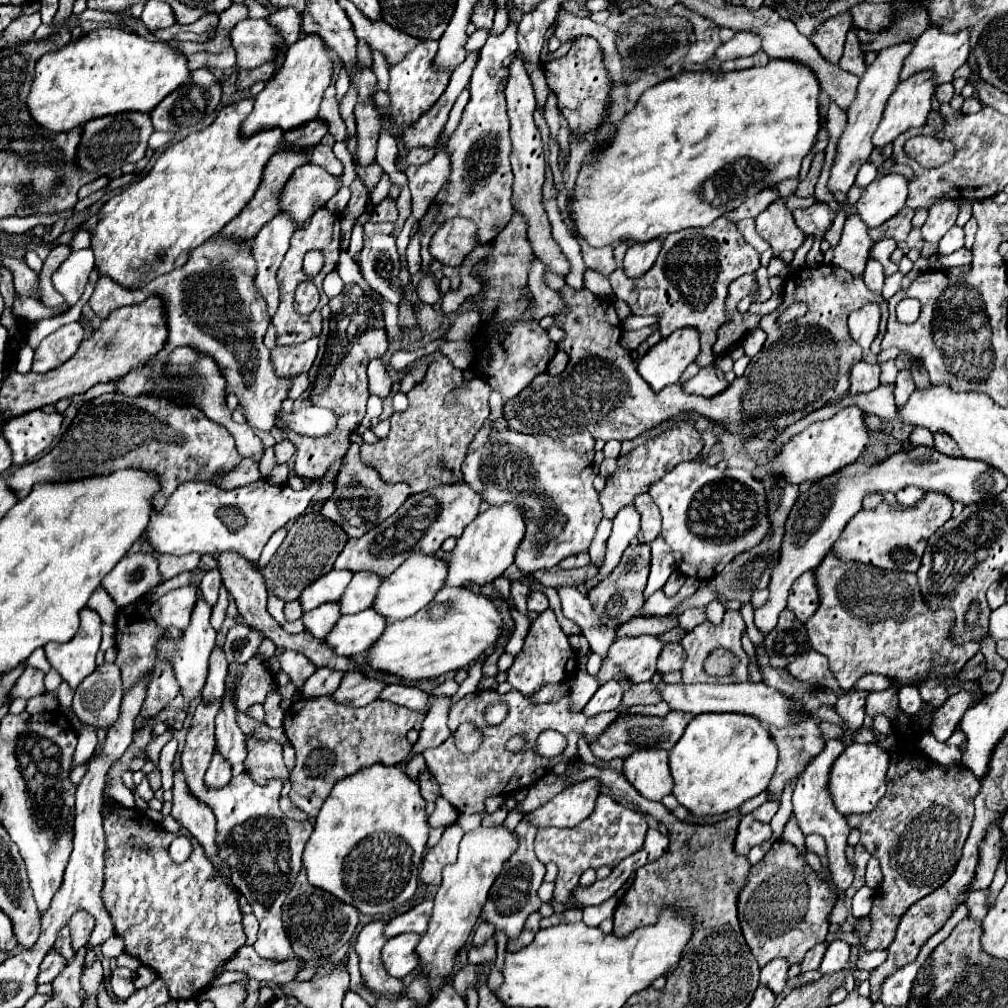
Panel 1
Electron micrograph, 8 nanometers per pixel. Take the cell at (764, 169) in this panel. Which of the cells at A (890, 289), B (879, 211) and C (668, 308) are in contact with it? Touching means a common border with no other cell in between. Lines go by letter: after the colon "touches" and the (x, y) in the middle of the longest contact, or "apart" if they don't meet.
A: apart
B: apart
C: touches (693, 227)

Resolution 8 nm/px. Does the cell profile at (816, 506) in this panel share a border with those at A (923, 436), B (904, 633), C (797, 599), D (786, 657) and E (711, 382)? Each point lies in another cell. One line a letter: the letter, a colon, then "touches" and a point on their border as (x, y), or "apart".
A: touches (922, 444)
B: touches (822, 559)
C: touches (791, 586)
D: touches (776, 623)
E: apart

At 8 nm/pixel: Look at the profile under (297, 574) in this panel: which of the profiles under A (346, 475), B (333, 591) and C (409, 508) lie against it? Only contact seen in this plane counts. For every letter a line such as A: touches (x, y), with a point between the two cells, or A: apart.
A: touches (333, 521)
B: touches (314, 581)
C: touches (339, 553)

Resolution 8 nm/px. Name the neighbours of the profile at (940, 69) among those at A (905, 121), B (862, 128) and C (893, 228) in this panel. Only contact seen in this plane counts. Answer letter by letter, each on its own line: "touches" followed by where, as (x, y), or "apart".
A: touches (923, 70)
B: touches (905, 60)
C: apart

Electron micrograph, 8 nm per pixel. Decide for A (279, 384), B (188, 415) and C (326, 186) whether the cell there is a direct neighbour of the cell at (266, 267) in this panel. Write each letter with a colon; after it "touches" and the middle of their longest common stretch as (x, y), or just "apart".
A: touches (254, 280)
B: apart
C: touches (290, 215)

